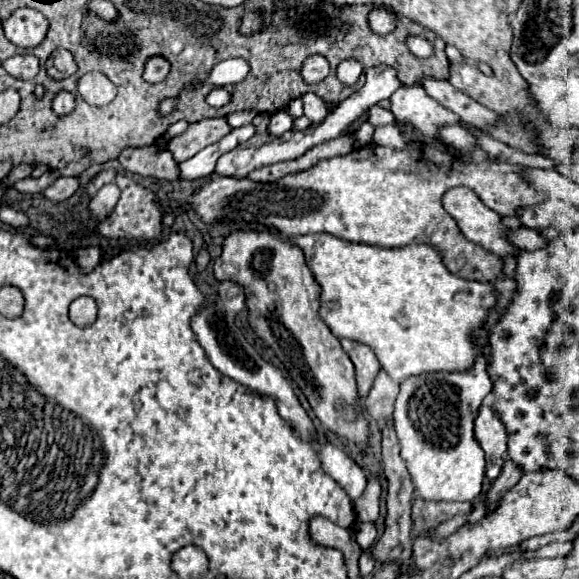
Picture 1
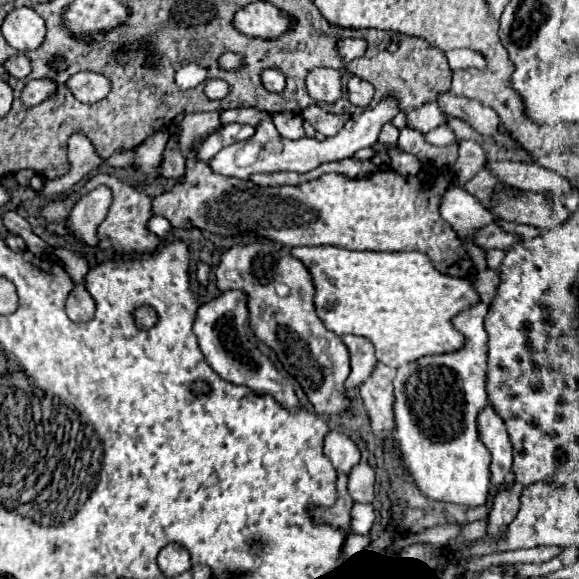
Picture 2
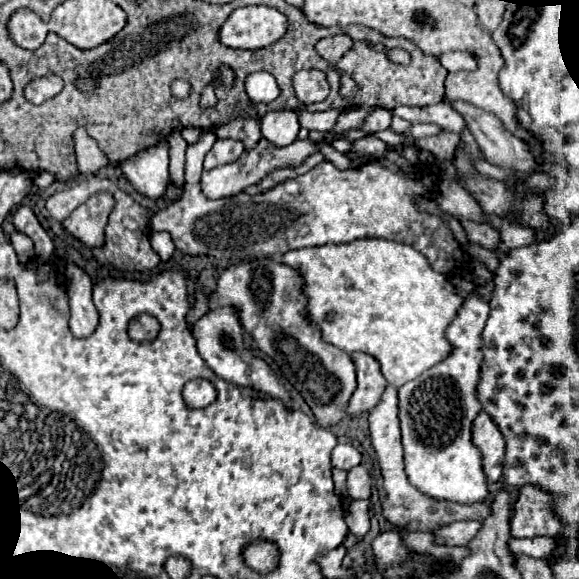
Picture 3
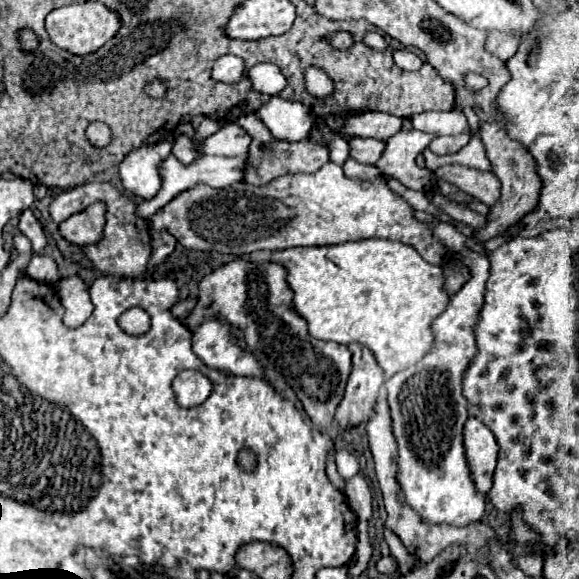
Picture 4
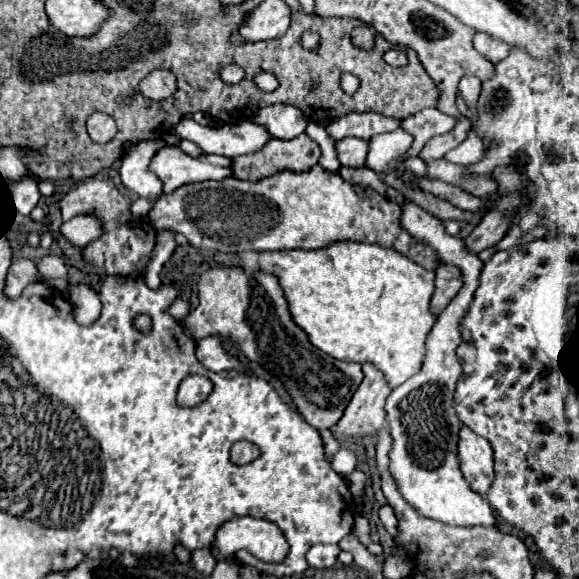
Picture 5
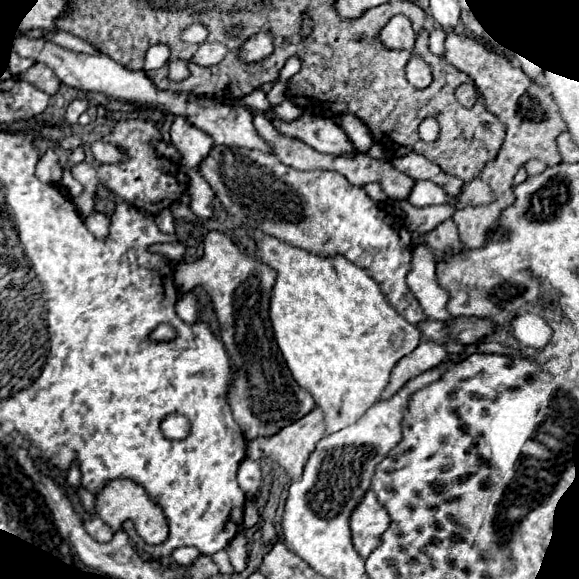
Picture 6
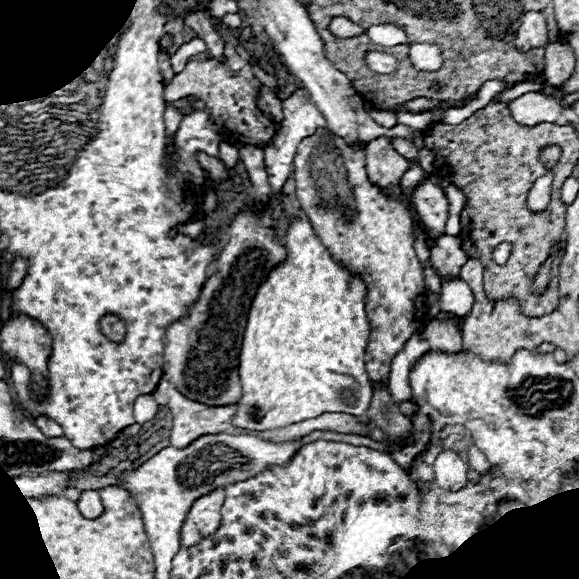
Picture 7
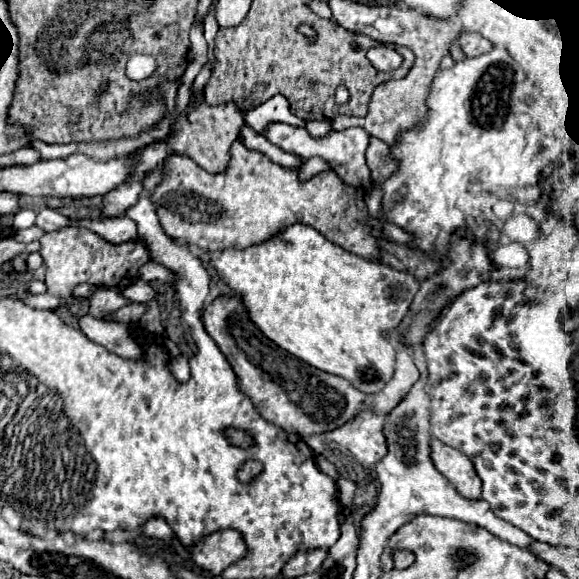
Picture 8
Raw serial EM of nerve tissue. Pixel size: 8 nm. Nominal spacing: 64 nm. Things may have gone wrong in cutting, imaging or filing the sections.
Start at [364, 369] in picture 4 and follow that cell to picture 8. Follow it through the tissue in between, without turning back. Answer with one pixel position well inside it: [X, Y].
[363, 438]

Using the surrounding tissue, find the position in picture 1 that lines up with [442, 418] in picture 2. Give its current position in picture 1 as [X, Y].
[439, 433]

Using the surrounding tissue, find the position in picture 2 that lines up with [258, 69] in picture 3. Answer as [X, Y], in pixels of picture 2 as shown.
[270, 62]

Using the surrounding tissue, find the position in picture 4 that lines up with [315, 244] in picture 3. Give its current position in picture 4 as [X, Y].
[319, 244]

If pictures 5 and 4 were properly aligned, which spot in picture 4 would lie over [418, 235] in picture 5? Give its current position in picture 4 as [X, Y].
[420, 229]

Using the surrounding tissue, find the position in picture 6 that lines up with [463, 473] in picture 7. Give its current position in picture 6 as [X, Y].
[541, 322]

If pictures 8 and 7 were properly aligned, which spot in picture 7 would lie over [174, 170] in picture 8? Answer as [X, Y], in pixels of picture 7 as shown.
[349, 130]

